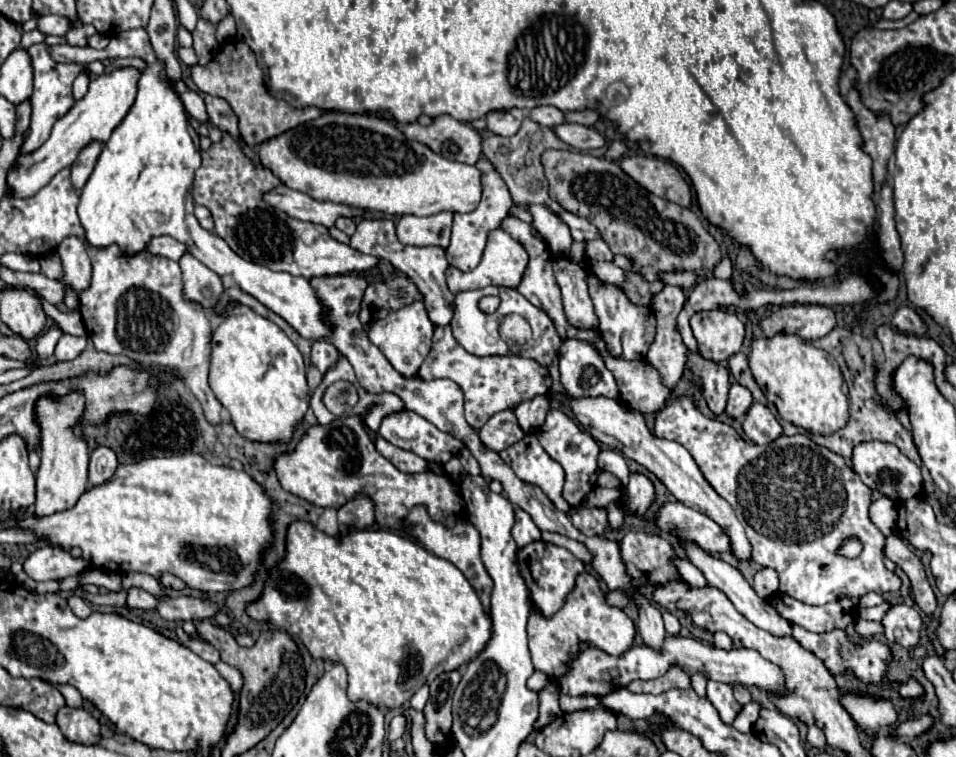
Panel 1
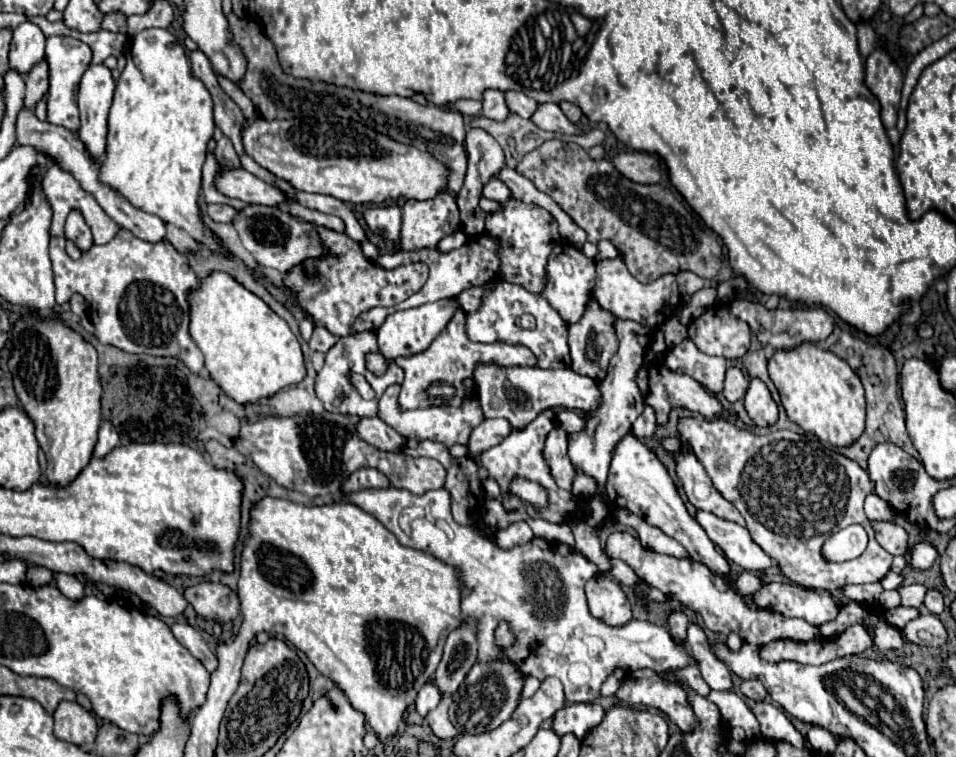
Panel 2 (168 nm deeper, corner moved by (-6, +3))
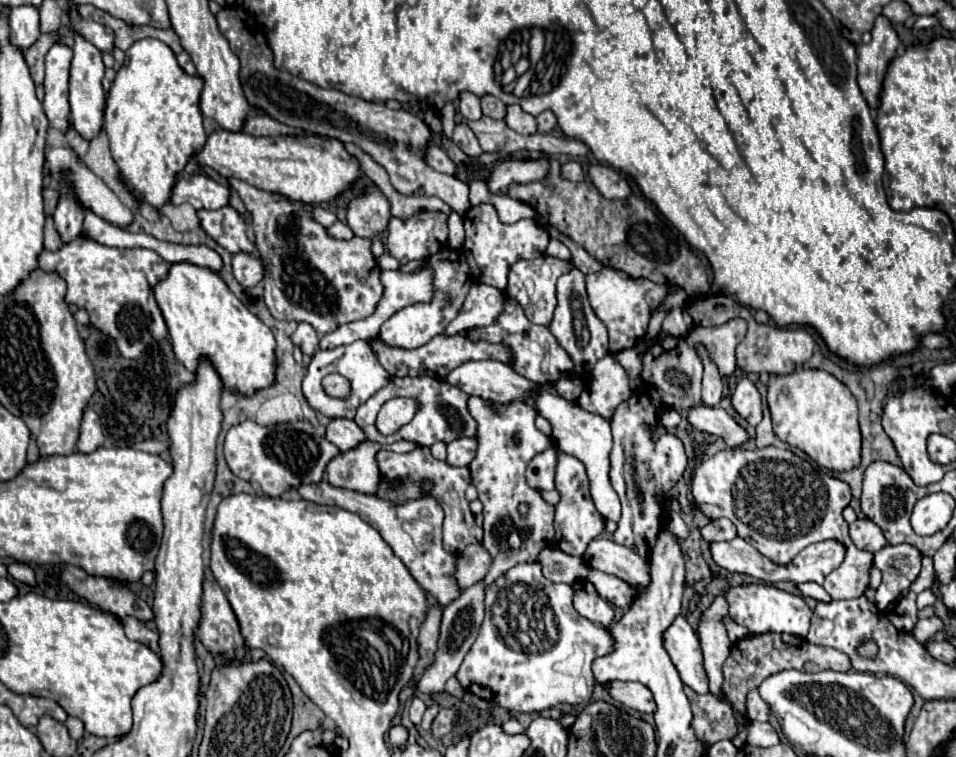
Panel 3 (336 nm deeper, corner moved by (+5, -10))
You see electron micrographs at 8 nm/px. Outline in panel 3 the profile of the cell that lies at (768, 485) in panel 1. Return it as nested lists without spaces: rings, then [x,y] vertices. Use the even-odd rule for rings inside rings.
[[[735,447],[735,449],[719,451],[717,455],[713,455],[711,459],[707,459],[699,465],[699,469],[691,481],[691,493],[693,493],[693,503],[707,519],[719,519],[719,517],[731,519],[735,523],[737,535],[741,539],[745,539],[759,553],[763,553],[765,557],[769,557],[781,565],[787,565],[801,549],[805,549],[811,543],[825,541],[825,539],[841,541],[845,545],[847,553],[845,553],[843,563],[829,577],[827,587],[829,587],[831,599],[861,597],[865,593],[865,589],[869,587],[869,571],[873,567],[873,555],[859,551],[853,545],[853,541],[849,537],[849,527],[841,515],[843,507],[847,507],[851,501],[849,485],[845,481],[835,479],[827,471],[813,467],[805,459],[797,457],[795,453],[791,453],[787,449],[775,449],[775,447],[765,447],[765,449],[755,449],[755,451]]]

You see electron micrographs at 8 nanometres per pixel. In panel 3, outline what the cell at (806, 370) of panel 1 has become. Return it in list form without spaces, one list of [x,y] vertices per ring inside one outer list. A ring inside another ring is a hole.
[[[797,369],[789,375],[771,375],[767,403],[775,435],[791,447],[807,453],[819,467],[851,471],[861,461],[861,431],[857,423],[857,401],[851,391],[821,369]]]

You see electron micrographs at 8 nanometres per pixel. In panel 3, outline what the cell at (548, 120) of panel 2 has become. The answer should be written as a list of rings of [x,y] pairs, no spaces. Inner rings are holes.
[[[507,105],[507,115],[505,115],[505,123],[523,135],[531,135],[537,133],[537,123],[535,117],[529,113],[523,113],[523,109],[519,105]]]

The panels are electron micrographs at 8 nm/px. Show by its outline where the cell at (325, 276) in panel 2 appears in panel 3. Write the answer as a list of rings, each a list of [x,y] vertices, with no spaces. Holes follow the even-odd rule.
[[[231,177],[229,183],[233,189],[237,189],[237,193],[241,195],[241,201],[245,203],[245,209],[251,215],[251,225],[255,231],[255,245],[265,265],[265,275],[263,275],[265,303],[275,319],[287,317],[295,321],[305,321],[313,325],[319,335],[325,335],[329,331],[335,331],[343,323],[369,317],[375,311],[383,295],[383,285],[379,281],[381,269],[375,261],[375,255],[371,253],[371,239],[357,237],[357,235],[349,241],[333,239],[327,233],[327,229],[311,217],[313,205],[303,203],[303,201],[291,201],[289,197],[283,197],[279,193],[267,193],[235,177]]]

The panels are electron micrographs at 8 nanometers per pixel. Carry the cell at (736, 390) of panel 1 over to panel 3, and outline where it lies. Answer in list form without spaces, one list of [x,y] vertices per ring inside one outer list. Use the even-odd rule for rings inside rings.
[[[703,345],[697,347],[697,353],[703,361],[703,367],[705,367],[705,373],[703,373],[703,403],[705,405],[719,405],[721,397],[723,397],[723,383],[721,383],[721,375],[717,371],[717,365],[709,359],[709,355],[705,353]]]

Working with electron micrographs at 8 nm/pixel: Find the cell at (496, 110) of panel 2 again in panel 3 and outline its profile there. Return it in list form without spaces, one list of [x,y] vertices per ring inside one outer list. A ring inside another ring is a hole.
[[[463,91],[459,95],[459,111],[463,113],[465,119],[481,119],[481,103],[479,103],[479,97],[469,93],[469,91]]]

